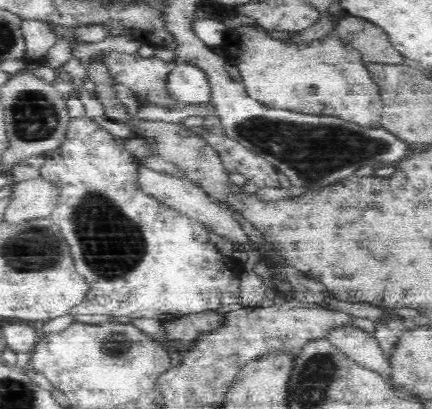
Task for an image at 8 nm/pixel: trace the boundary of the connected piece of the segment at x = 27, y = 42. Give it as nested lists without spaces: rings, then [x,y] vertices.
[[[23,19],[20,27],[24,39],[22,59],[29,65],[46,63],[48,50],[57,40],[50,25],[41,20]]]

